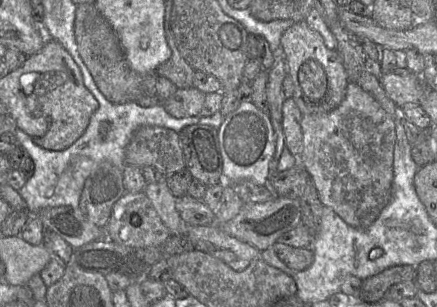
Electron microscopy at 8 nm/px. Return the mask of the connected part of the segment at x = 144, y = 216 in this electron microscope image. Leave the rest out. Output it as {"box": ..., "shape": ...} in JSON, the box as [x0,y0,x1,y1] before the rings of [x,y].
{"box":[105,192,171,247],"shape":[[[125,192],[114,204],[105,227],[107,237],[130,247],[161,245],[171,232],[143,192]]]}

